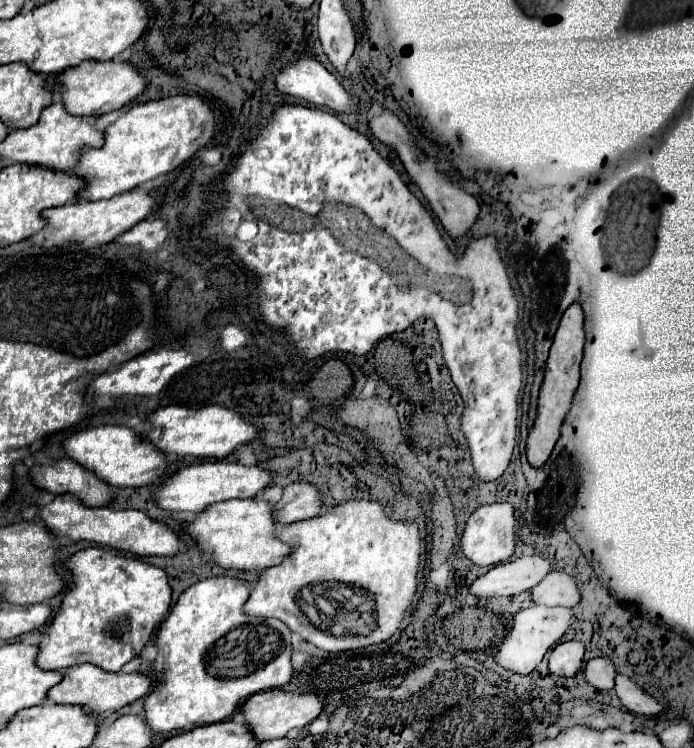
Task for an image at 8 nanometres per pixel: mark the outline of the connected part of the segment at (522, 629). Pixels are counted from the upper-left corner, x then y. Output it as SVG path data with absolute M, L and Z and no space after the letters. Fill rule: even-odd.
M529 606L529 608L521 608L513 620L511 620L511 630L501 638L501 642L497 644L497 650L493 654L495 662L515 674L527 676L531 674L537 664L543 660L545 652L555 646L559 642L559 638L567 632L569 624L571 624L571 610L569 608L549 608L549 606Z

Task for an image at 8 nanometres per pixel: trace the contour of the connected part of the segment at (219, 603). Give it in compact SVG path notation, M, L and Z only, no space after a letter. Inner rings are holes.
M219 576L207 578L187 588L175 606L169 610L155 634L157 656L151 662L151 692L143 698L145 722L153 732L187 730L193 724L215 724L233 716L241 704L263 690L285 686L293 676L291 666L291 630L275 618L245 616L243 604L247 602L251 586L247 582Z

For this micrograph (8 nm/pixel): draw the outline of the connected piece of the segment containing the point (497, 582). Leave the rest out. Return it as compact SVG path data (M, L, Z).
M525 556L513 562L497 564L487 574L475 578L469 592L475 596L515 596L531 590L543 576L551 572L551 562L541 556Z

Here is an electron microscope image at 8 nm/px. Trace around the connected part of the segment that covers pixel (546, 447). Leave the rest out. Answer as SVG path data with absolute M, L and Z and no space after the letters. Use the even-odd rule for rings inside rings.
M573 304L567 308L563 314L563 320L559 324L559 330L555 334L549 358L547 358L547 368L545 368L545 378L539 390L539 404L537 404L537 418L535 424L529 432L527 438L527 460L533 468L541 468L549 456L551 450L559 438L559 430L563 424L563 418L569 410L573 392L577 390L579 384L579 364L583 358L583 342L585 342L585 332L583 332L583 310L579 304Z

